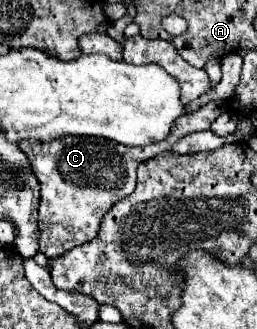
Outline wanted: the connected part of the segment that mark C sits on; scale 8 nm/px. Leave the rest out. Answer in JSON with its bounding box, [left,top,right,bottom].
[20,101,226,257]

